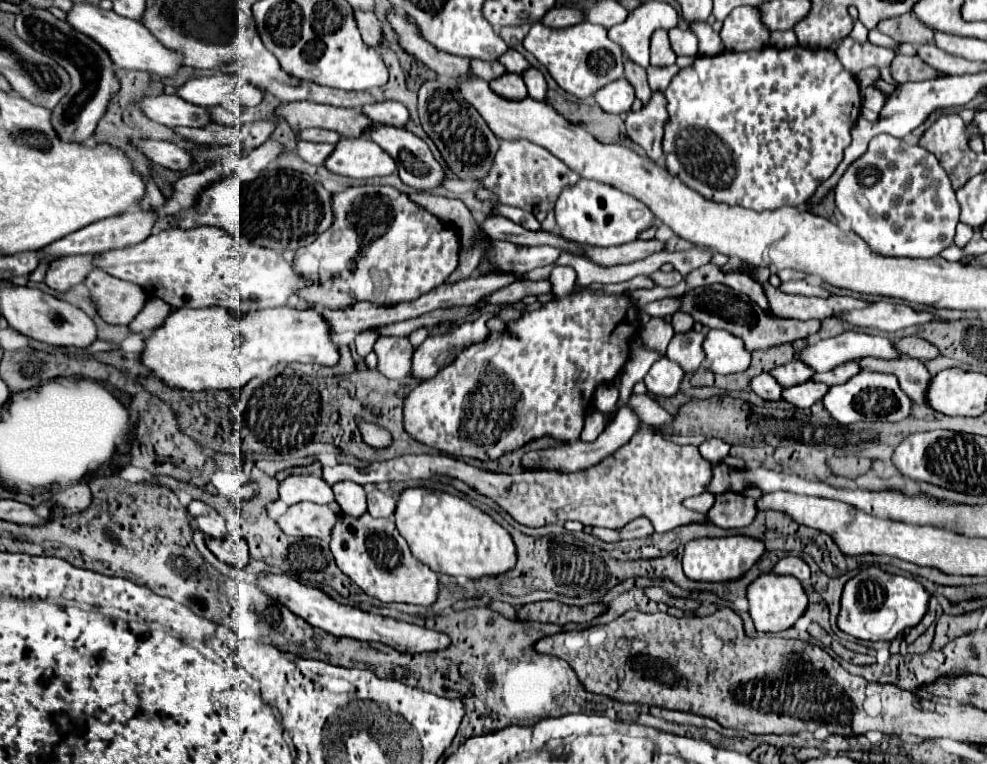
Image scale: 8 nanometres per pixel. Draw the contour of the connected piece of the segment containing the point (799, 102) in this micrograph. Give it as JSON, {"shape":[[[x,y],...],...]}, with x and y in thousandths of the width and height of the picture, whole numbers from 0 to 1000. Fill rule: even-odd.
{"shape":[[[775,60],[773,65],[757,65],[757,68],[730,68],[726,73],[706,73],[704,81],[696,89],[690,89],[688,97],[680,105],[678,115],[674,118],[676,131],[676,162],[674,162],[674,178],[672,178],[672,199],[676,209],[676,223],[686,230],[692,241],[696,241],[700,249],[708,251],[710,257],[722,262],[722,264],[735,264],[739,270],[753,270],[761,275],[787,275],[791,270],[814,270],[828,243],[836,238],[846,220],[854,209],[856,194],[862,188],[862,168],[868,160],[872,149],[872,123],[870,110],[864,97],[860,97],[844,65],[838,63],[785,63]]]}

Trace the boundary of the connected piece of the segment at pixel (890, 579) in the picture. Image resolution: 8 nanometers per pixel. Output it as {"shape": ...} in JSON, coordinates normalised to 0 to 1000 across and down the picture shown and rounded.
{"shape":[[[882,741],[882,743],[872,746],[866,757],[862,757],[856,764],[848,819],[856,830],[870,835],[870,838],[903,840],[911,830],[915,830],[919,822],[925,822],[933,814],[933,809],[939,801],[941,783],[943,780],[937,775],[937,770],[925,757],[899,751],[893,743]]]}

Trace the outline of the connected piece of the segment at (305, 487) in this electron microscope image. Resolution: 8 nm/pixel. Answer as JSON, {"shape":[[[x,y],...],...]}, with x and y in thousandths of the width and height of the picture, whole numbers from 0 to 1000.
{"shape":[[[317,620],[291,623],[283,634],[283,649],[293,662],[303,657],[319,657],[319,660],[339,657],[335,636],[325,623],[317,623]]]}

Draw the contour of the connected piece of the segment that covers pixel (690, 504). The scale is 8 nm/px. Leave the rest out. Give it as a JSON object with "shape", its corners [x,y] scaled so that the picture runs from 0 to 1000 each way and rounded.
{"shape":[[[718,644],[696,652],[692,656],[692,662],[695,665],[706,669],[711,673],[716,673],[718,665],[722,662],[724,657],[724,648]]]}

